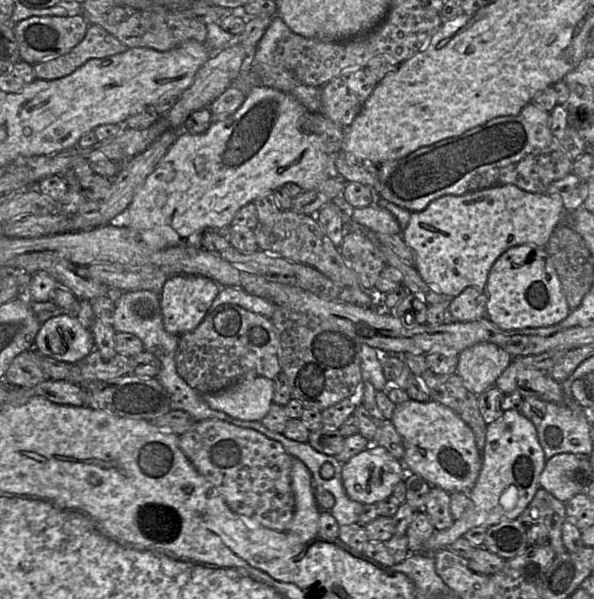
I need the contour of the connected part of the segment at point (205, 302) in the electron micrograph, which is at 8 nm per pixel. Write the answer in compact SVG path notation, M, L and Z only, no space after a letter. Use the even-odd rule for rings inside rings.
M174 275L170 277L159 294L164 329L177 336L194 330L208 313L220 288L213 280L200 275Z

